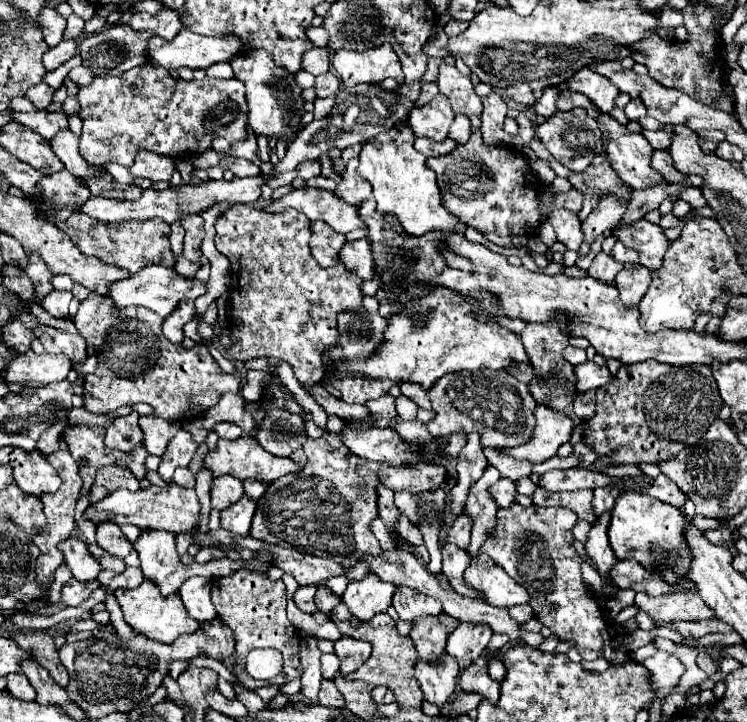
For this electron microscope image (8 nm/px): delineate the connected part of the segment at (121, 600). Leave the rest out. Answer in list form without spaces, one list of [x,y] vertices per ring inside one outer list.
[[[144,579],[138,587],[134,589],[116,589],[114,591],[120,609],[124,611],[124,621],[138,633],[144,633],[150,639],[162,641],[162,643],[172,643],[174,639],[178,639],[184,633],[194,633],[200,629],[200,623],[194,623],[194,619],[190,619],[190,615],[186,615],[186,607],[184,603],[178,599],[178,595],[170,595],[164,597],[158,587],[154,587],[154,583],[150,583],[148,579]]]

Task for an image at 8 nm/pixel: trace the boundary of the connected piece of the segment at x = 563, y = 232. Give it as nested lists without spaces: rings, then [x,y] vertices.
[[[554,209],[548,217],[550,225],[556,231],[556,239],[560,243],[564,243],[568,249],[578,251],[580,243],[582,243],[582,229],[580,229],[580,219],[576,213],[568,211],[568,209]]]

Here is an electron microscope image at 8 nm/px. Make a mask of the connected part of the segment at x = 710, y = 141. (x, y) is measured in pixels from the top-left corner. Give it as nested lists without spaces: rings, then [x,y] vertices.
[[[698,131],[698,143],[706,153],[712,153],[724,139],[726,135],[722,131]]]

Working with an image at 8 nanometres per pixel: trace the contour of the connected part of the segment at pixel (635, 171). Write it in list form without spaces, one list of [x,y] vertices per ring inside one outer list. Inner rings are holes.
[[[600,113],[598,127],[602,135],[608,137],[608,161],[624,183],[628,183],[634,189],[664,183],[664,179],[650,167],[652,145],[646,141],[644,135],[626,131],[624,125],[620,125],[616,119],[604,113]]]

